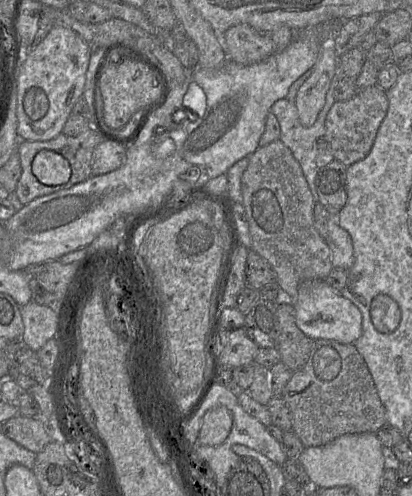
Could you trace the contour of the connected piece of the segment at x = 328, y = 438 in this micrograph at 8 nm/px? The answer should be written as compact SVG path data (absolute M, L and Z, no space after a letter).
M326 339L313 341L307 363L301 370L292 373L282 395L290 410L292 431L304 448L325 445L344 434L376 433L386 423L386 411L362 355L354 344Z

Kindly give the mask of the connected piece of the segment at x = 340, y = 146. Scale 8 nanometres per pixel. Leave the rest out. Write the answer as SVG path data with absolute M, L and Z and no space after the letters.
M378 85L358 90L350 100L335 101L326 117L324 134L334 159L348 167L369 154L378 129L386 116L388 103L386 91Z

